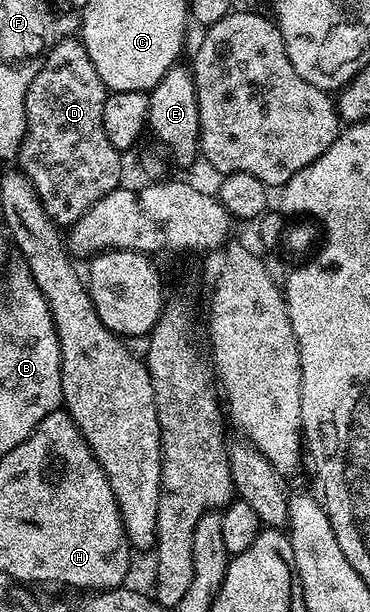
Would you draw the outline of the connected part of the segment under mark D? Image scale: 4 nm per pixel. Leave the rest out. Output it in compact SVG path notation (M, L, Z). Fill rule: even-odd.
M73 37L62 38L43 54L44 66L41 64L37 68L30 91L26 91L26 135L18 154L19 168L28 177L46 215L50 215L50 219L61 227L71 227L82 215L86 215L86 211L90 211L90 207L94 207L94 203L122 185L121 150L115 149L110 139L106 139L106 127L102 127L102 107L109 90L105 89L98 71L94 71L94 63L90 63L83 40Z

